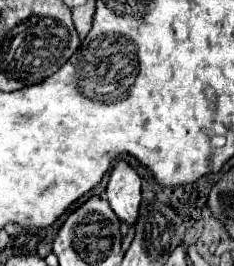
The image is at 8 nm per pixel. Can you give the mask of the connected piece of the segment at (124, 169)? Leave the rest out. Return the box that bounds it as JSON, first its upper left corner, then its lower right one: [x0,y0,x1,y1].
[106,161,142,223]

